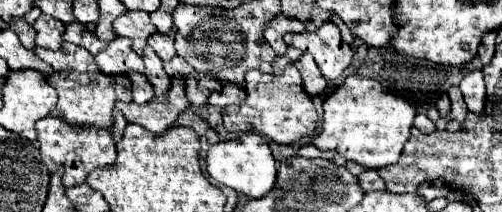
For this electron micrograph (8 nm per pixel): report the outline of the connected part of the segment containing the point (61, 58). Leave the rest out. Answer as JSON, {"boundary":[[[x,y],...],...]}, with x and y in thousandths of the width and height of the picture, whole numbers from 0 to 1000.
{"boundary":[[[125,193],[122,231],[98,241],[70,222],[66,231],[86,288],[94,288],[106,316],[106,344],[94,354],[94,392],[106,401],[118,439],[118,476],[110,524],[102,533],[106,552],[118,552],[141,590],[185,590],[185,599],[205,599],[217,608],[225,590],[225,495],[233,476],[261,476],[261,392],[253,354],[209,354],[193,325],[185,259],[145,203]]]}

